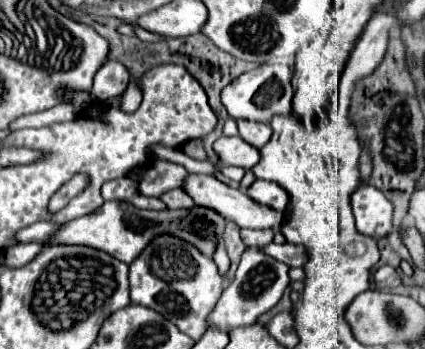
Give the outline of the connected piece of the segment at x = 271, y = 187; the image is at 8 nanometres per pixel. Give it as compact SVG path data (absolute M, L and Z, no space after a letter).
M256 180L250 188L248 188L248 196L260 204L266 204L270 208L276 210L284 210L288 206L288 192L284 192L284 188L276 182L270 180Z

